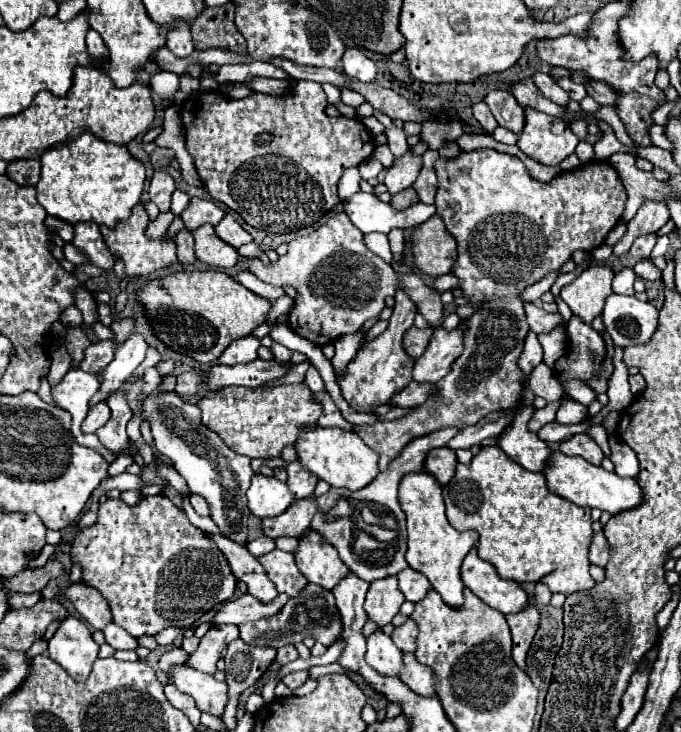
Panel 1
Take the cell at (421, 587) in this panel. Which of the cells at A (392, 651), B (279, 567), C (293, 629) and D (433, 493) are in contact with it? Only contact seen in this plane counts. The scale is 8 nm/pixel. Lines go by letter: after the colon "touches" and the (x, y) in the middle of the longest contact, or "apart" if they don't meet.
A: apart
B: apart
C: apart
D: touches (421, 573)

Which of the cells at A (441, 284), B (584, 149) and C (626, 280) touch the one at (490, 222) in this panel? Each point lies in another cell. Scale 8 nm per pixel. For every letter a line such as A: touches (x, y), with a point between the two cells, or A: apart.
A: touches (456, 277)
B: touches (588, 161)
C: apart

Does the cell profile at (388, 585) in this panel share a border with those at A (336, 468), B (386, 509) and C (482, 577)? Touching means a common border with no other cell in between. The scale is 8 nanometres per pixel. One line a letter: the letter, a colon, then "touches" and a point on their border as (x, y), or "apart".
A: apart
B: touches (383, 577)
C: apart

